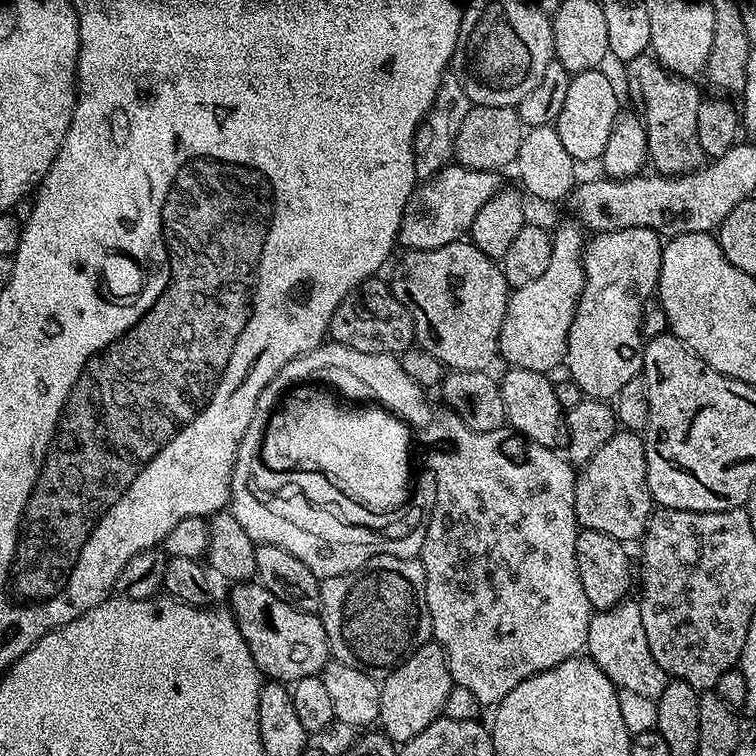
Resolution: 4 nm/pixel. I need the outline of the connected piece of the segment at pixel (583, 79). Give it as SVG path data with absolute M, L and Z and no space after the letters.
M600 68L588 72L577 72L569 79L566 99L554 125L562 146L577 162L583 160L599 161L610 140L610 130L616 124L616 117L621 115L620 96L612 85L610 77Z

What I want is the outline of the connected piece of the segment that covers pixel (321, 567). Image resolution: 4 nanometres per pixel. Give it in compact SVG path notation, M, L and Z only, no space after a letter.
M237 459L234 470L232 471L232 495L230 497L230 511L232 517L246 530L253 544L269 544L270 546L280 546L288 548L290 554L294 554L310 570L317 574L339 574L342 572L353 572L356 567L365 564L369 556L401 556L402 558L416 558L420 555L420 547L426 538L428 529L427 519L420 518L420 521L409 530L405 536L389 535L384 540L372 540L368 548L352 548L352 536L354 526L346 526L336 520L328 520L328 516L320 516L324 520L324 536L308 536L304 528L296 528L296 524L288 524L288 520L276 520L268 508L260 508L248 492L244 492L244 464Z

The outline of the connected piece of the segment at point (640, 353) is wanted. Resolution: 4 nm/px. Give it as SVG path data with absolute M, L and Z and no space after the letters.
M645 228L598 232L585 243L582 257L584 289L576 307L574 322L568 331L566 357L572 375L571 379L582 389L585 397L611 401L612 397L618 394L618 390L622 390L622 386L630 382L630 378L641 375L646 340L640 335L640 319L644 302L653 299L656 283L660 277L663 253L662 237Z

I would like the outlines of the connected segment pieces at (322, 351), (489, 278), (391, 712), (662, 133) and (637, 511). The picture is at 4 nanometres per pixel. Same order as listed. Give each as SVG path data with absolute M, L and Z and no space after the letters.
M321 346L315 348L307 356L300 356L295 362L287 364L283 372L273 380L267 393L258 394L256 418L250 422L248 435L242 438L238 446L238 456L248 456L252 448L256 448L256 440L260 440L260 431L266 426L264 416L270 416L279 405L282 397L289 390L315 382L320 386L337 384L340 388L349 388L347 399L352 402L378 402L379 407L388 409L393 416L403 420L409 426L423 425L429 419L430 411L424 405L425 389L415 384L410 374L400 371L399 363L394 362L391 355L373 356L358 350L350 350L339 346Z
M461 238L438 250L408 250L392 272L390 287L394 298L411 314L416 327L415 343L426 349L445 369L453 372L482 372L497 363L500 346L500 327L508 309L510 289L504 277L503 267L491 260L478 246Z
M429 642L414 650L383 677L380 685L379 727L393 744L399 746L410 738L422 734L430 722L444 715L446 698L450 698L452 675L448 669L448 659L444 647Z
M651 54L627 61L626 68L628 68L628 88L632 91L633 98L644 103L642 119L648 139L648 159L651 167L656 167L653 169L662 176L683 176L686 172L696 171L706 160L702 146L698 146L698 106L702 93L692 85L695 83L691 79L668 72Z
M618 430L579 469L576 478L576 522L581 529L598 530L621 542L639 541L654 511L654 501L648 489L644 437L639 432Z

